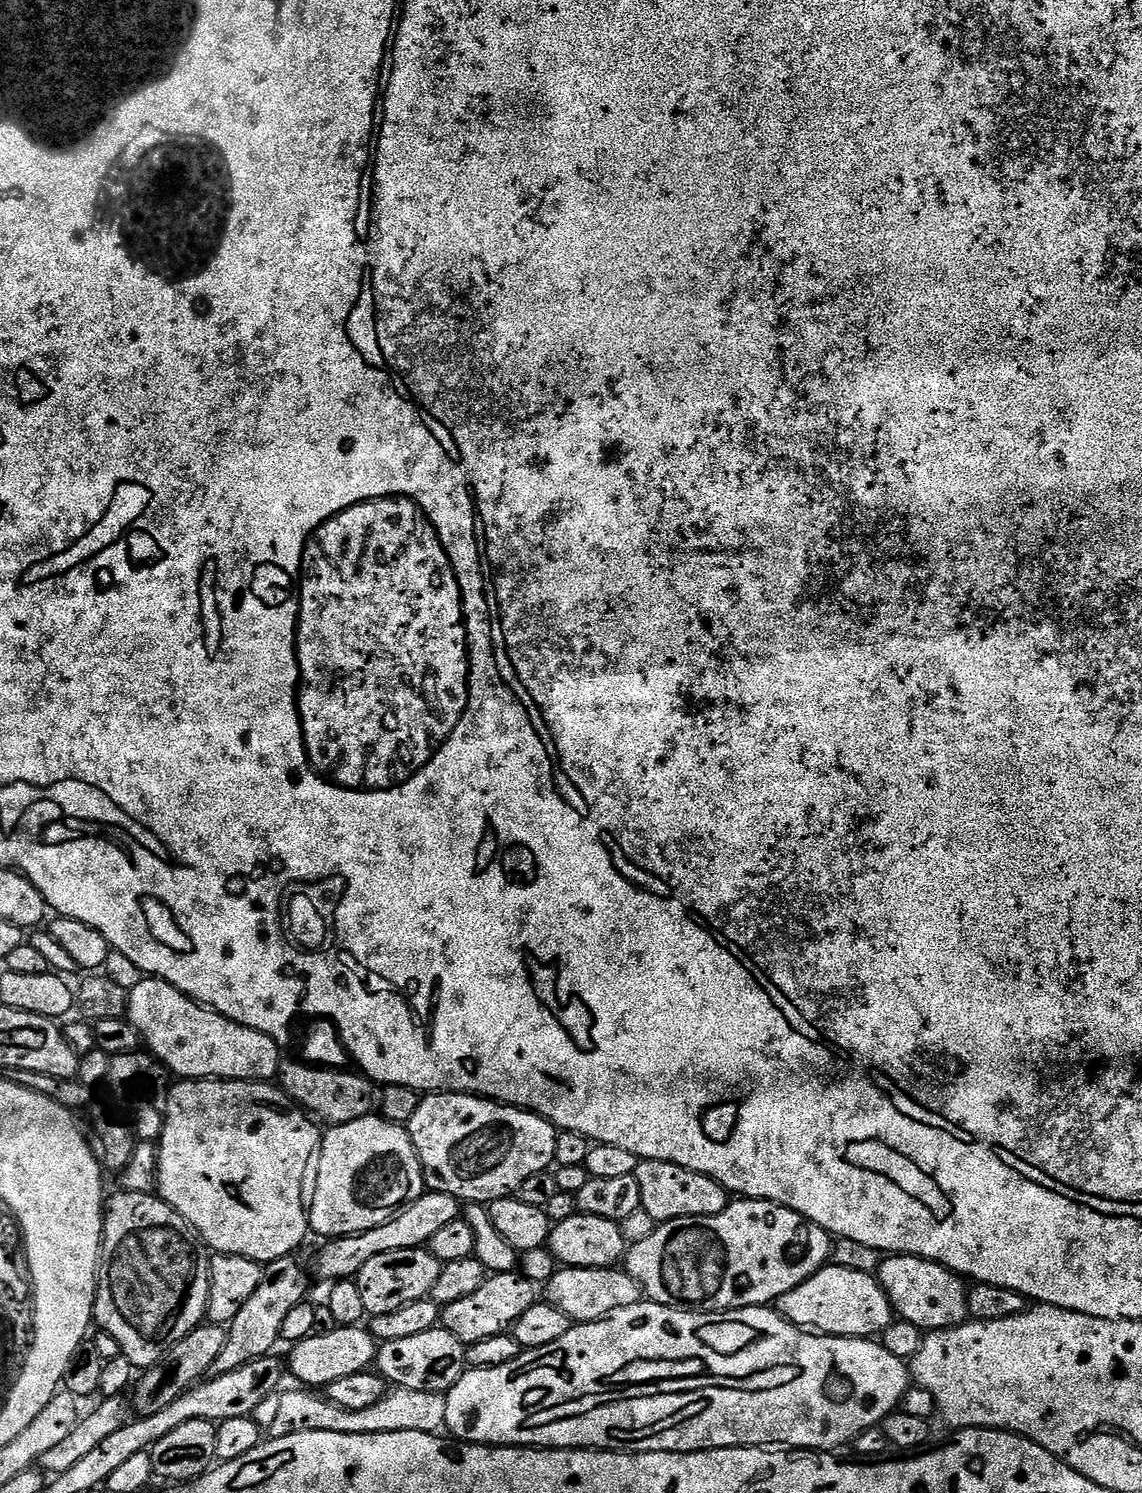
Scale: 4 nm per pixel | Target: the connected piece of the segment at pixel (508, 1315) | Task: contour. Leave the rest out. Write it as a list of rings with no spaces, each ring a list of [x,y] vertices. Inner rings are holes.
[[[516,1272],[489,1275],[482,1282],[482,1286],[474,1290],[474,1294],[466,1294],[466,1298],[458,1298],[458,1302],[443,1305],[440,1324],[465,1346],[482,1342],[486,1338],[494,1338],[507,1333],[515,1320],[522,1318],[522,1314],[526,1314],[530,1306],[537,1304],[536,1290],[538,1288],[535,1283]]]

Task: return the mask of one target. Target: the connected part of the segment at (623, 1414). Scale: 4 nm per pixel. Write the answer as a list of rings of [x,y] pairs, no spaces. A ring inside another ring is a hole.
[[[641,1302],[634,1306],[626,1306],[617,1312],[611,1312],[609,1316],[605,1316],[603,1320],[595,1320],[589,1324],[576,1324],[566,1334],[562,1334],[562,1338],[558,1338],[558,1342],[550,1342],[550,1346],[542,1346],[541,1348],[530,1348],[521,1351],[518,1358],[514,1358],[514,1362],[506,1362],[502,1366],[494,1366],[493,1368],[468,1368],[462,1378],[458,1378],[458,1382],[447,1392],[446,1402],[446,1418],[444,1428],[452,1431],[457,1441],[467,1442],[470,1444],[482,1444],[485,1446],[527,1446],[529,1448],[566,1448],[569,1450],[603,1450],[605,1452],[709,1452],[712,1448],[762,1448],[765,1446],[783,1446],[789,1450],[840,1450],[843,1444],[851,1445],[858,1438],[858,1434],[862,1434],[868,1428],[875,1428],[883,1425],[883,1422],[891,1412],[897,1411],[901,1407],[900,1404],[904,1400],[904,1395],[908,1392],[908,1384],[910,1385],[910,1368],[905,1361],[897,1358],[894,1354],[890,1354],[890,1350],[884,1348],[883,1343],[877,1342],[872,1338],[853,1338],[850,1336],[826,1336],[817,1334],[811,1330],[798,1328],[784,1319],[779,1312],[768,1306],[759,1308],[731,1308],[729,1312],[698,1312],[695,1310],[685,1310],[683,1308],[667,1308],[661,1304],[653,1304],[651,1302]]]

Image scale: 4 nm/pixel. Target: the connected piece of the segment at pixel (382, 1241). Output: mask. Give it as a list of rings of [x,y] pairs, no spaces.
[[[425,1191],[413,1204],[404,1205],[392,1219],[382,1226],[374,1226],[374,1230],[359,1232],[353,1236],[341,1236],[327,1241],[328,1244],[316,1256],[316,1272],[327,1282],[351,1280],[370,1262],[370,1258],[378,1258],[378,1254],[390,1254],[390,1250],[406,1250],[407,1248],[423,1248],[430,1238],[442,1230],[442,1226],[461,1219],[462,1204],[455,1196],[445,1192]]]

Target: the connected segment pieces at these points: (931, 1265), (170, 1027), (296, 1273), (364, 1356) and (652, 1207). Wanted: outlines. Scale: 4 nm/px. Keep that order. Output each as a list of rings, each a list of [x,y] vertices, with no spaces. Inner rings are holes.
[[[888,1254],[881,1259],[878,1279],[893,1313],[899,1319],[918,1326],[925,1333],[953,1328],[969,1319],[969,1285],[965,1277],[956,1275],[938,1262],[921,1256]]]
[[[145,978],[130,989],[126,1019],[138,1030],[147,1051],[162,1061],[173,1077],[272,1082],[280,1075],[282,1048],[274,1038],[205,1008],[159,978]]]
[[[295,1255],[283,1256],[263,1265],[262,1282],[258,1282],[258,1290],[250,1294],[246,1306],[234,1314],[232,1323],[227,1325],[226,1346],[222,1354],[218,1354],[212,1367],[212,1376],[230,1374],[230,1370],[238,1370],[238,1366],[246,1366],[246,1362],[254,1362],[258,1358],[269,1355],[272,1347],[280,1340],[282,1321],[294,1306],[305,1303],[308,1292],[308,1276],[302,1265],[296,1261]]]
[[[337,1326],[334,1330],[307,1336],[305,1340],[291,1345],[292,1353],[286,1359],[286,1368],[290,1376],[296,1379],[293,1381],[309,1389],[320,1390],[338,1382],[338,1378],[350,1378],[350,1374],[369,1371],[376,1363],[377,1347],[378,1342],[369,1334],[367,1327]]]
[[[640,1160],[636,1166],[636,1181],[640,1195],[640,1207],[658,1222],[683,1216],[713,1216],[722,1214],[730,1202],[730,1193],[716,1180],[694,1170],[686,1170],[677,1164],[661,1160]]]

